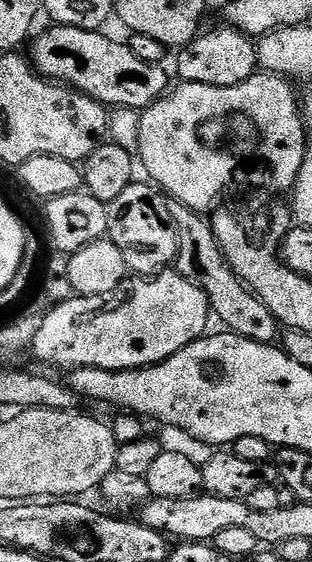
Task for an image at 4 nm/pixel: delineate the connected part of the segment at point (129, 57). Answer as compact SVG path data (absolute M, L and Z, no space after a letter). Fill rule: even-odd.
M53 24L51 28L46 30L40 38L37 36L31 42L33 45L30 64L41 77L53 83L71 87L75 92L92 98L93 102L116 109L143 111L169 92L170 84L168 85L168 77L163 73L163 68L160 65L152 65L149 61L138 59L138 55L134 55L131 44L124 42L123 45L122 42L107 37L107 32L95 29L79 29L57 24Z

